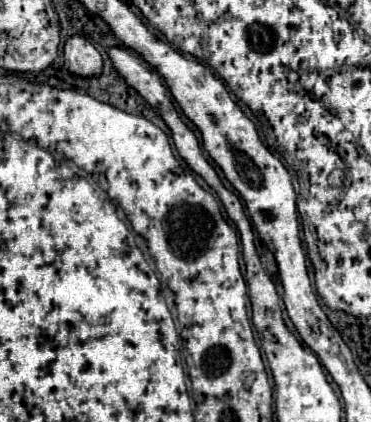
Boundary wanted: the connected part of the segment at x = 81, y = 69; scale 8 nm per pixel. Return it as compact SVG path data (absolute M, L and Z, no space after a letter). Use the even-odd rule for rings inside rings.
M71 36L63 50L65 68L77 76L99 76L103 70L101 54L83 36Z

